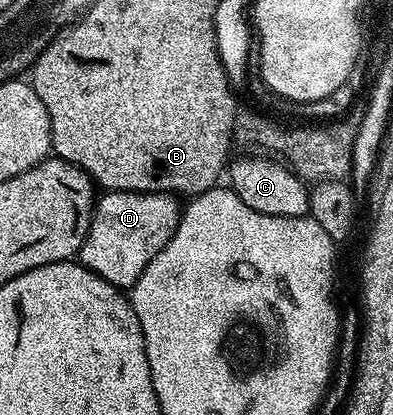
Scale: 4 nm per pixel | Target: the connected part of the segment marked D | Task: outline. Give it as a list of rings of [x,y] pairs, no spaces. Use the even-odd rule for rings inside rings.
[[[112,190],[95,201],[94,215],[84,244],[76,258],[93,274],[108,280],[108,284],[129,288],[144,272],[144,268],[168,244],[178,227],[183,207],[173,194],[141,194],[135,190]]]

